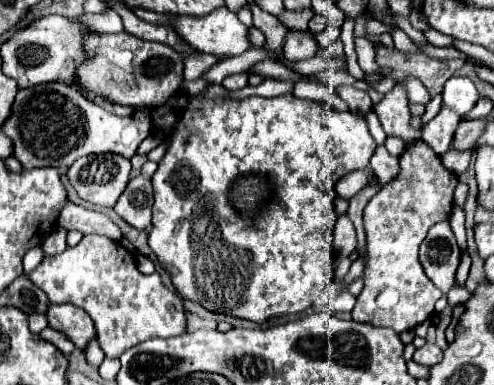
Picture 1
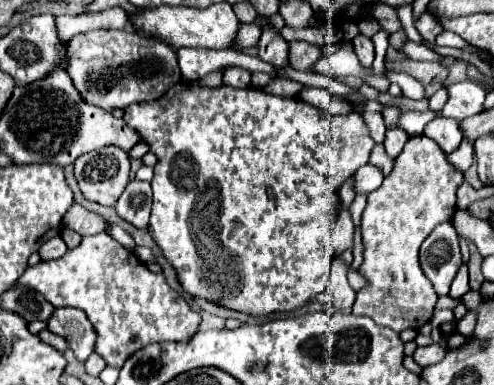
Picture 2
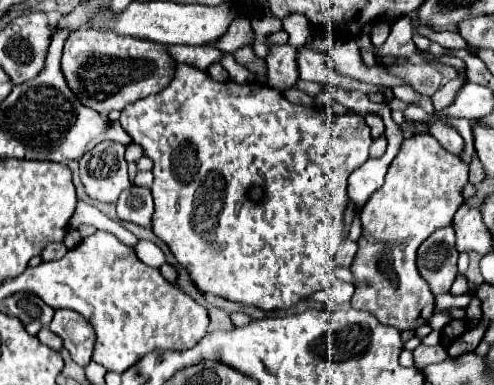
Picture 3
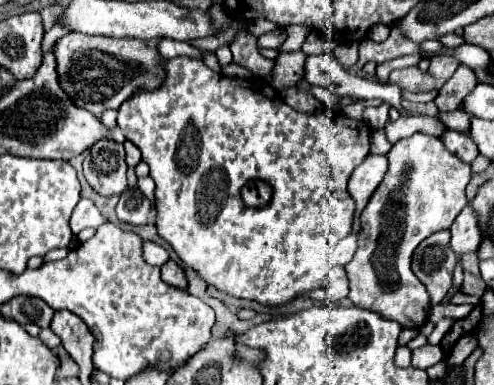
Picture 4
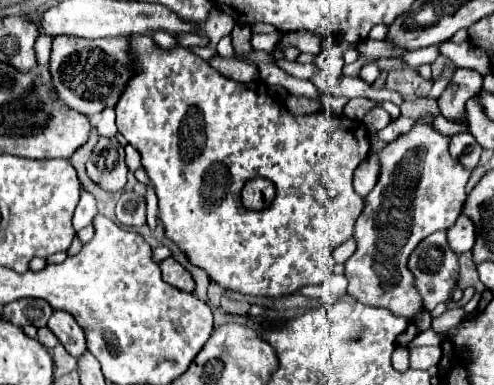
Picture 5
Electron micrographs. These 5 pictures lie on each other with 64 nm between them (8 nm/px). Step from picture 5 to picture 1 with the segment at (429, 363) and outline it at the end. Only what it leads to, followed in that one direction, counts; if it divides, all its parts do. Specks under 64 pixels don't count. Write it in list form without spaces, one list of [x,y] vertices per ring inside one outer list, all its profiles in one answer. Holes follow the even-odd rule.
[[[426,344],[422,348],[418,348],[414,352],[414,362],[422,364],[422,366],[432,366],[432,364],[438,364],[442,360],[442,350],[436,346],[436,344]]]

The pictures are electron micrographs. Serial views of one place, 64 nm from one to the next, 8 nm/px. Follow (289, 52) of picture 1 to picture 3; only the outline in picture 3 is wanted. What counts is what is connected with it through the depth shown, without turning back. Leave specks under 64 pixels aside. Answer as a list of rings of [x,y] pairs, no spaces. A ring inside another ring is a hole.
[[[300,46],[298,52],[300,52],[300,56],[298,56],[298,68],[300,68],[300,78],[302,80],[330,84],[330,86],[336,86],[336,88],[342,88],[342,90],[348,90],[348,92],[358,90],[358,92],[362,92],[366,96],[368,94],[374,94],[374,92],[380,92],[380,94],[386,92],[382,86],[364,84],[360,80],[354,80],[350,76],[344,76],[344,74],[334,72],[328,66],[328,56],[322,54],[322,52],[308,50],[306,46]]]

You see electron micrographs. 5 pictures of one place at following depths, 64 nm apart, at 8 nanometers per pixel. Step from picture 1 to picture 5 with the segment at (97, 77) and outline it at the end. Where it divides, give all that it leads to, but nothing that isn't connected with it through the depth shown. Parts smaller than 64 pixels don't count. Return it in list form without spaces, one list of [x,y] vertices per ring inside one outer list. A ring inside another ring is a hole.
[[[56,36],[50,54],[52,86],[60,100],[72,110],[96,116],[104,108],[114,106],[128,78],[128,38],[76,38]]]

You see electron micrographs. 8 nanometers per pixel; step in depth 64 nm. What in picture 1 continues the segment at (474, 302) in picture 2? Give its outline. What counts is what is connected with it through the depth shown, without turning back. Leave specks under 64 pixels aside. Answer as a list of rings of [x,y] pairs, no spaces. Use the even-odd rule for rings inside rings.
[[[452,286],[452,290],[448,292],[448,302],[450,304],[464,304],[472,298],[472,292],[460,288],[460,286]]]

